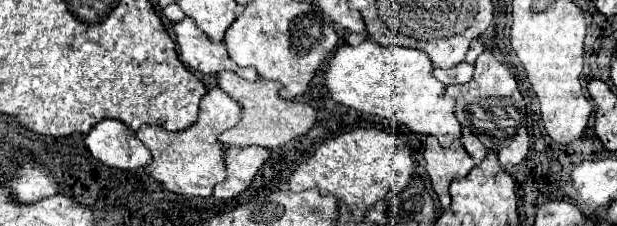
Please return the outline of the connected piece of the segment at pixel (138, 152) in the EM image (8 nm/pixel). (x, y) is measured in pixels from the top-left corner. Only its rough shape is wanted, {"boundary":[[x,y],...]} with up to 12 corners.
{"boundary":[[119,120],[85,136],[95,160],[119,170],[149,164],[149,150]]}

